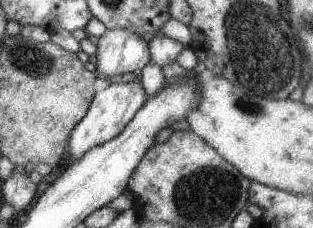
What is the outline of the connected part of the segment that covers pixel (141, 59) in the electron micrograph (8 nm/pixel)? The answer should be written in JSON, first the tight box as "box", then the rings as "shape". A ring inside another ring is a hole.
{"box":[94,29,149,77],"shape":[[[123,29],[106,30],[104,35],[94,39],[95,49],[95,71],[98,75],[112,77],[112,75],[122,75],[128,72],[139,72],[146,62],[149,61],[148,38],[138,36],[134,32]]]}

